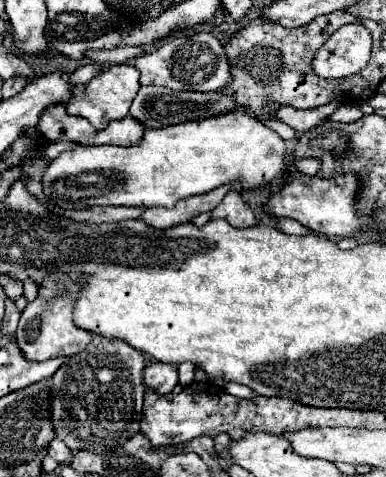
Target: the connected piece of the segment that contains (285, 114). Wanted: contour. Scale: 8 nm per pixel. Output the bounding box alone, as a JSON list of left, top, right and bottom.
[278,102,339,132]

